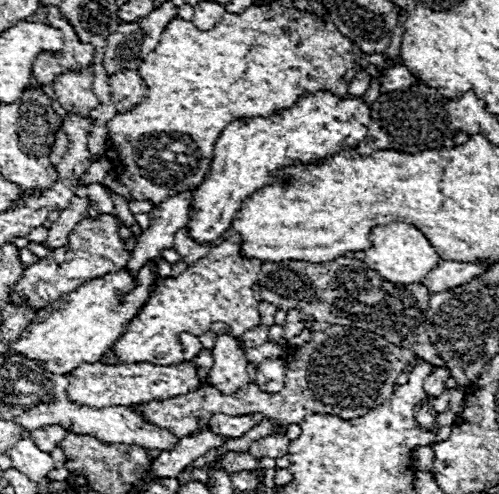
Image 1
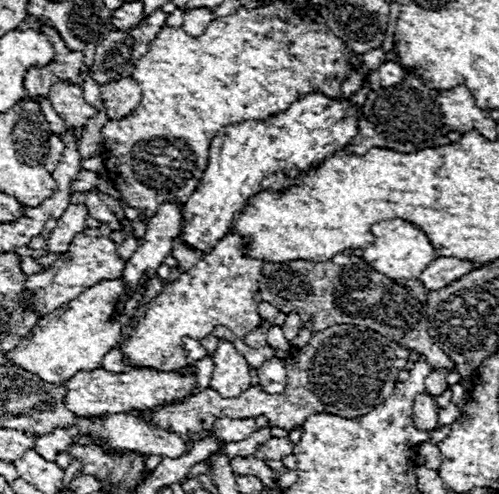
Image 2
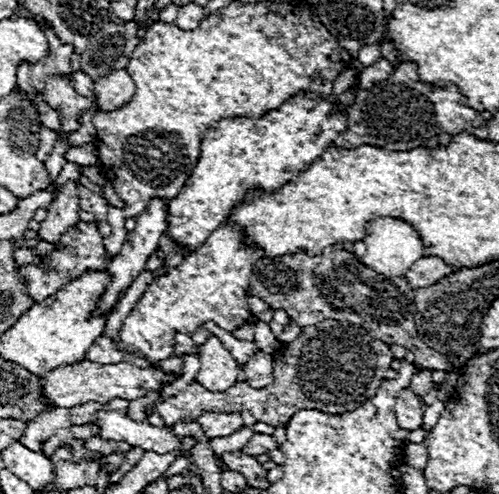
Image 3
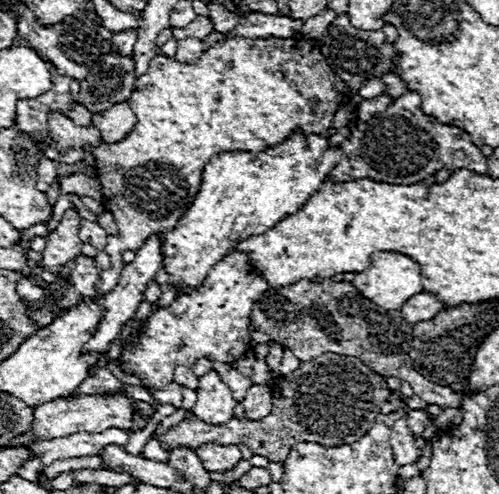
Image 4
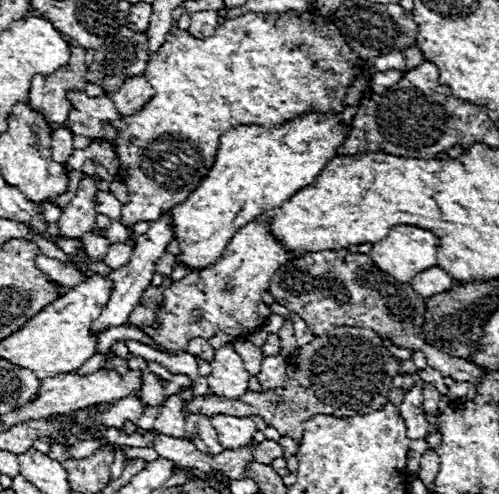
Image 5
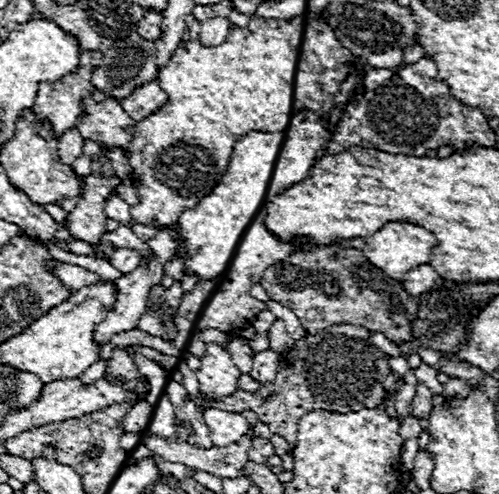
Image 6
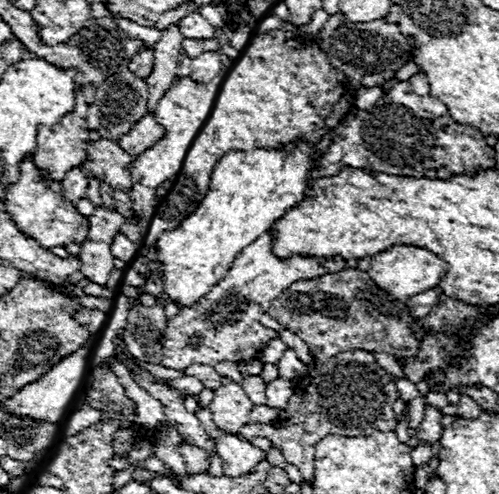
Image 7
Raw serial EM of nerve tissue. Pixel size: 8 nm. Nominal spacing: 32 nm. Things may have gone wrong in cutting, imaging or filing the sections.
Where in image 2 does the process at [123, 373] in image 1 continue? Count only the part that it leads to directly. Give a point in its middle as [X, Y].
[89, 393]

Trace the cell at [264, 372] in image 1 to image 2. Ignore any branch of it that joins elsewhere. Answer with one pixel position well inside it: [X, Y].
[272, 375]

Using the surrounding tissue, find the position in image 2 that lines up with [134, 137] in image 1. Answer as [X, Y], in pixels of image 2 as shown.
[128, 143]

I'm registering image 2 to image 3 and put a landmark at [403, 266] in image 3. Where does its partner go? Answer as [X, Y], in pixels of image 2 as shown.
[414, 269]

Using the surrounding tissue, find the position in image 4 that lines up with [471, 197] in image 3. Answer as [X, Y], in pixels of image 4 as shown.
[471, 231]

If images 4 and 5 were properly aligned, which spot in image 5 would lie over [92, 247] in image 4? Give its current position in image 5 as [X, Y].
[106, 218]

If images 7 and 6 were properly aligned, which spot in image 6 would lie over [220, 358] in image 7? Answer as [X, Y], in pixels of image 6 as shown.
[208, 328]

